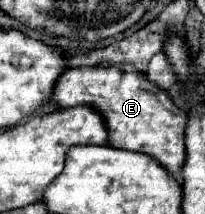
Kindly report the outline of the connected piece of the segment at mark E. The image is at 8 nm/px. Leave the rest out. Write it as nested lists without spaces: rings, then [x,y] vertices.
[[[130,64],[116,66],[68,66],[60,80],[56,80],[56,92],[52,92],[52,102],[58,108],[70,106],[90,106],[94,108],[106,124],[108,146],[120,150],[132,150],[152,156],[162,168],[172,176],[180,176],[186,146],[184,128],[188,122],[188,112],[178,110],[166,92],[152,86],[144,74],[132,70]]]

